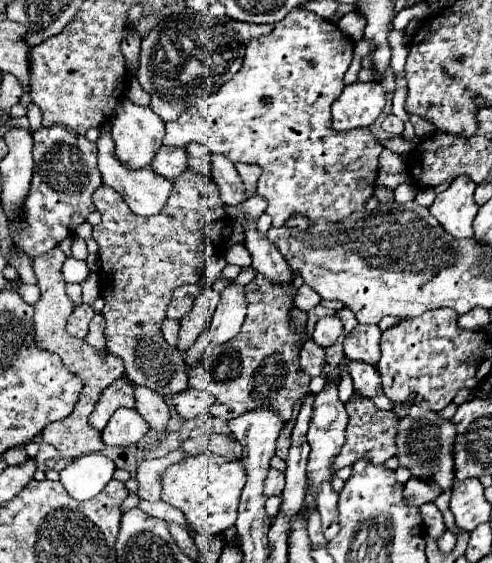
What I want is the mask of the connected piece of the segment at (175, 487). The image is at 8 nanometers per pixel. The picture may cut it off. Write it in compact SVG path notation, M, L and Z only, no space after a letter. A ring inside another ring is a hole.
M204 452L200 456L186 456L182 462L168 466L160 476L160 482L162 500L178 508L186 516L188 526L194 526L204 536L216 536L232 528L236 522L240 494L246 484L246 468L242 460L228 460L224 456Z

